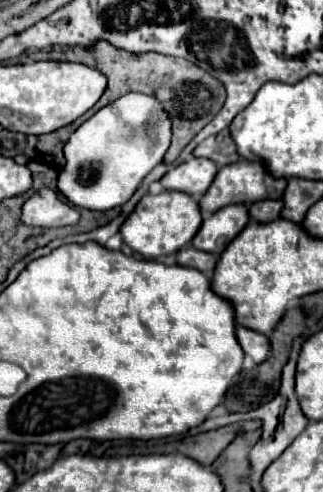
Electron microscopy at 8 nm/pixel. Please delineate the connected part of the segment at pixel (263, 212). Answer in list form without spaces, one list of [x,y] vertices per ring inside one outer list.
[[[263,200],[259,204],[253,204],[249,208],[249,216],[261,224],[267,224],[267,222],[273,222],[279,218],[281,214],[281,200]]]

